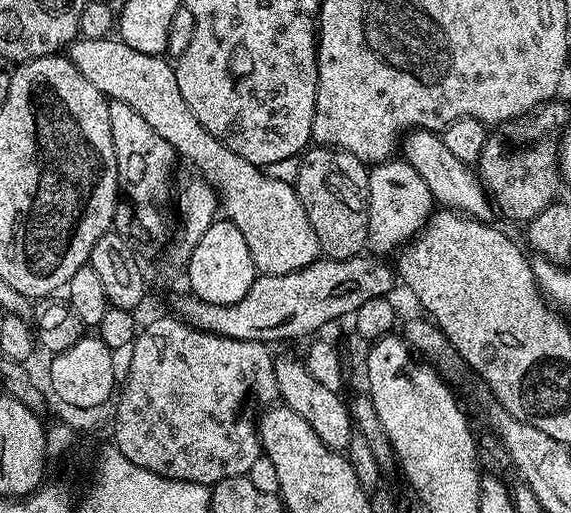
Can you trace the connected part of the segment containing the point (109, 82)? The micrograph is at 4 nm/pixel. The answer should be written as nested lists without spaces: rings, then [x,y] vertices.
[[[80,36],[71,43],[69,57],[81,76],[85,76],[85,80],[89,80],[93,88],[101,91],[104,98],[129,104],[129,108],[133,108],[133,112],[137,112],[137,116],[141,116],[141,120],[145,120],[145,124],[149,124],[149,128],[153,128],[153,132],[157,132],[161,140],[165,140],[175,149],[180,159],[188,158],[199,169],[196,171],[215,187],[226,221],[232,222],[237,232],[245,236],[245,244],[249,244],[249,256],[253,256],[253,264],[259,274],[285,276],[313,264],[321,257],[317,232],[313,232],[313,224],[309,224],[309,216],[305,216],[305,204],[301,204],[294,185],[285,180],[273,180],[273,176],[245,160],[245,156],[237,156],[237,152],[233,152],[221,139],[214,138],[199,123],[197,116],[193,116],[189,104],[185,104],[181,88],[177,88],[175,67],[166,57],[137,52],[137,48],[129,48],[115,36],[97,40]]]

